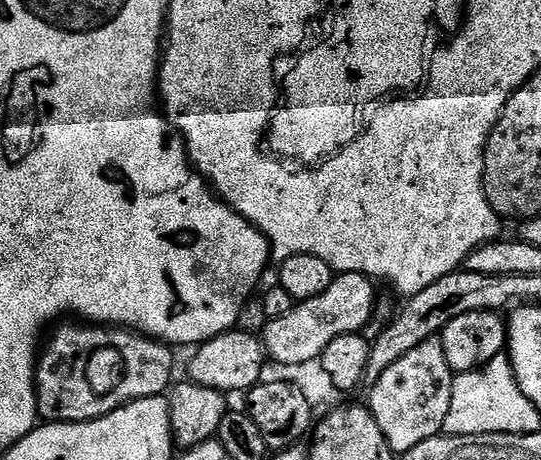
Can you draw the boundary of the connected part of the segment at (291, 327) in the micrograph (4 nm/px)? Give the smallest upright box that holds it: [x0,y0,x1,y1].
[263,274,378,366]

